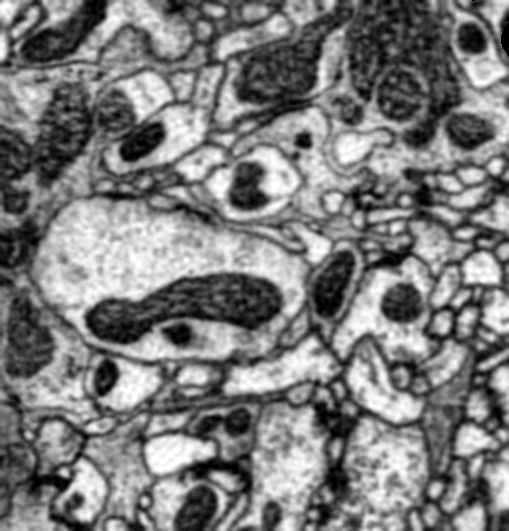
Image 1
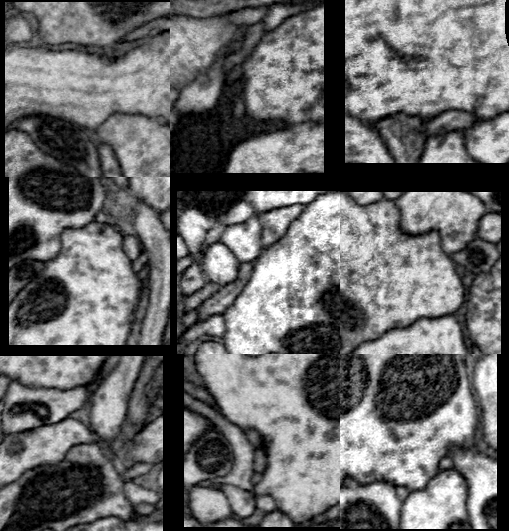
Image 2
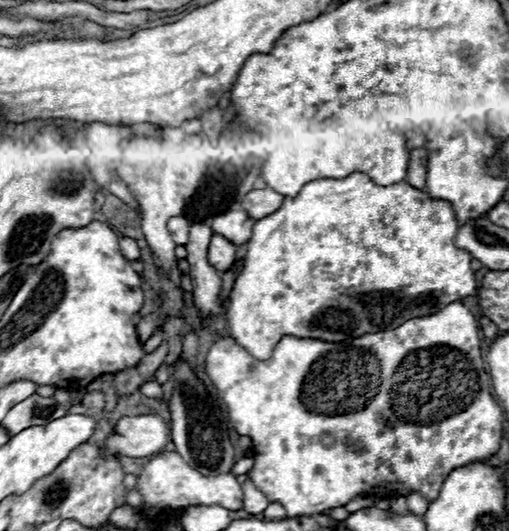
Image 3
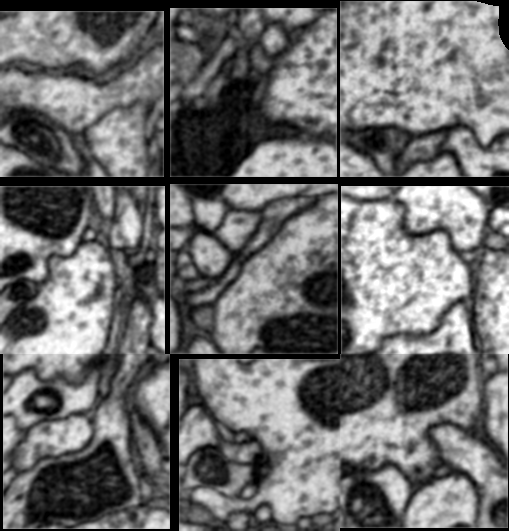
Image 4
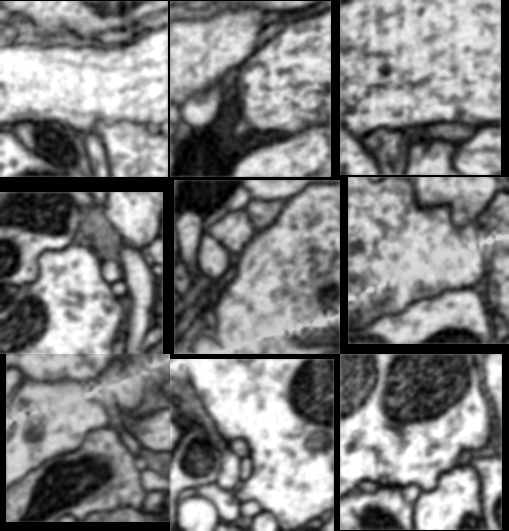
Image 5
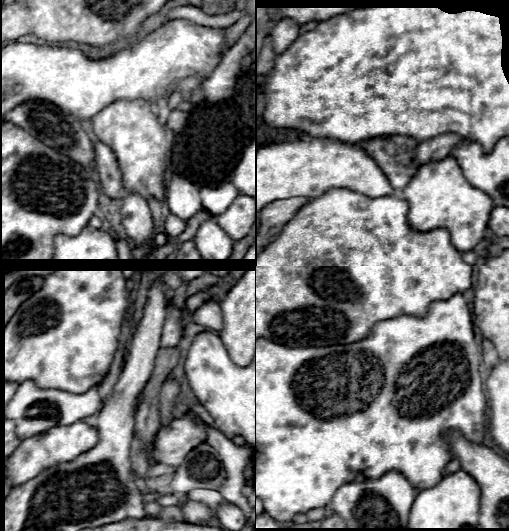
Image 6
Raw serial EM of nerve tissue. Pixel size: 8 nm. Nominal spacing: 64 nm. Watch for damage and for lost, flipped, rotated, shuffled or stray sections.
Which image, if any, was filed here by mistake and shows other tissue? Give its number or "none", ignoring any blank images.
1

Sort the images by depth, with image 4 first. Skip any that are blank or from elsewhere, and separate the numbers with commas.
4, 6, 2, 5, 3

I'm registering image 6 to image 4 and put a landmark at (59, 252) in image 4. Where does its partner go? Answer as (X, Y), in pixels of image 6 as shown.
(66, 237)

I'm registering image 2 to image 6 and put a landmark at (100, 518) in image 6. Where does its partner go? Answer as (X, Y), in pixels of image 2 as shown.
(89, 514)

